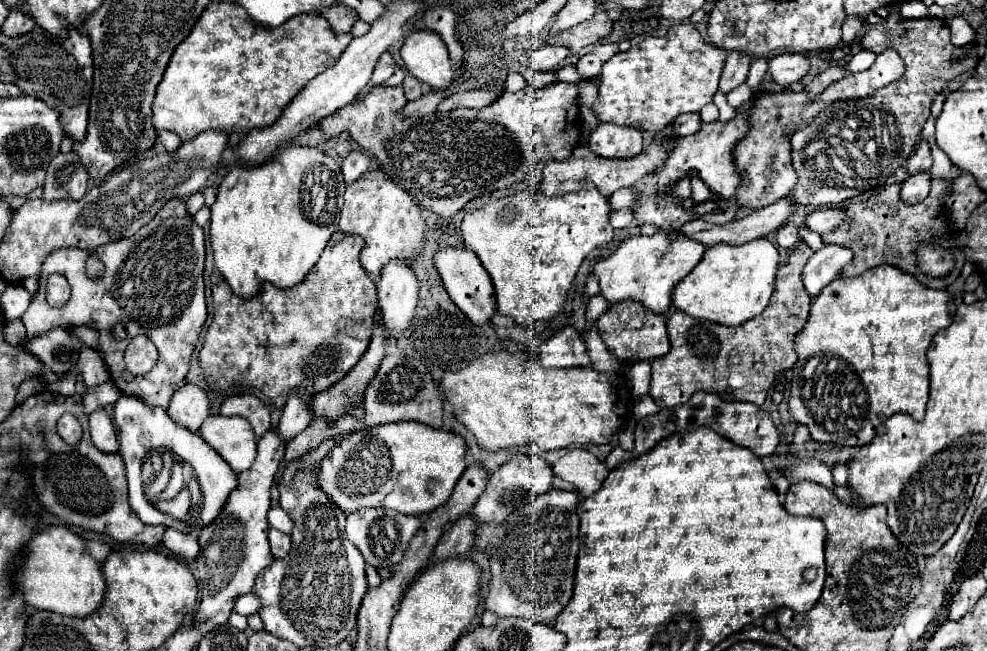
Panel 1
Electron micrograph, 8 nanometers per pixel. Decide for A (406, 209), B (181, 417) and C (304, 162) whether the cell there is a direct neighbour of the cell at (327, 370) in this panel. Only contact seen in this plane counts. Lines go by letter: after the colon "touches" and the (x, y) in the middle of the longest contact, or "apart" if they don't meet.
A: touches (360, 251)
B: touches (209, 403)
C: touches (271, 282)

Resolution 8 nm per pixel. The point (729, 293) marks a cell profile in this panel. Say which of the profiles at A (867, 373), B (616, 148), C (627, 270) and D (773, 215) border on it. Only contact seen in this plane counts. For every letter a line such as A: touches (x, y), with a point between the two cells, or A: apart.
A: apart
B: apart
C: touches (686, 275)
D: touches (737, 244)

